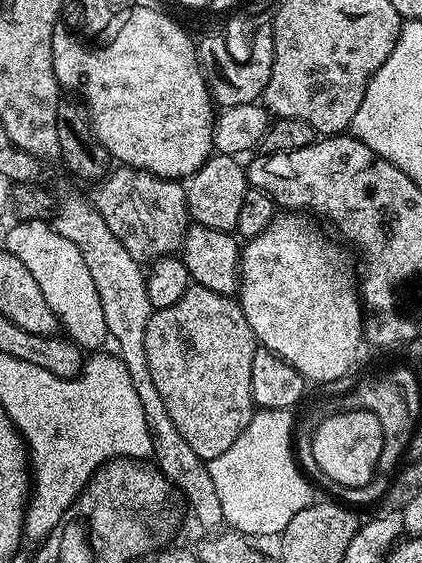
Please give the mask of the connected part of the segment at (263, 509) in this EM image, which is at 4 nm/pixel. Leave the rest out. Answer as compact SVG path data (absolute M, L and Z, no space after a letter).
M259 408L249 426L241 430L237 442L233 442L225 454L217 454L217 458L206 461L213 490L217 490L217 498L221 498L226 527L240 535L276 537L293 522L293 514L312 503L312 485L301 471L293 451L291 415L289 408Z

